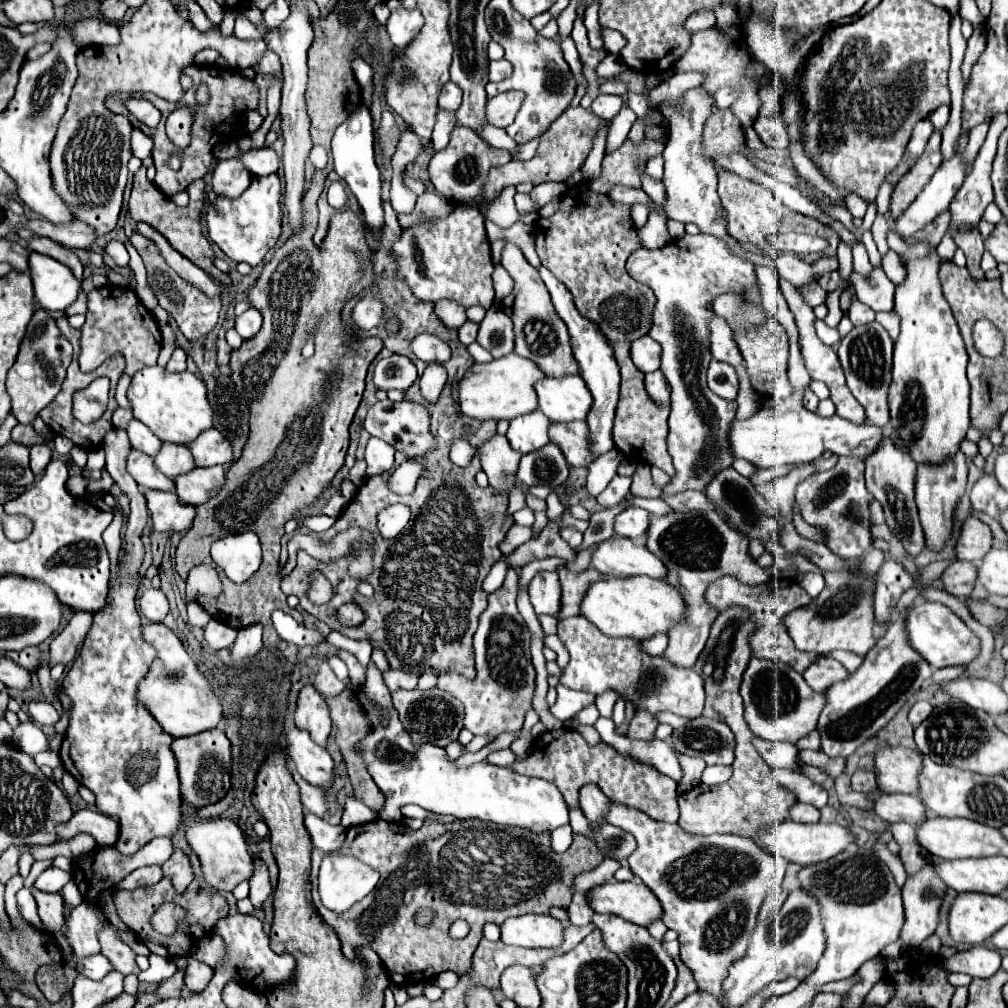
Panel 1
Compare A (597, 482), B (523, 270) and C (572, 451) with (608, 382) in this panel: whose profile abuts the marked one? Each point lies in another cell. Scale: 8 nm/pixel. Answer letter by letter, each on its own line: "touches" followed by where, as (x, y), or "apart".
A: touches (605, 453)
B: touches (560, 319)
C: touches (588, 440)

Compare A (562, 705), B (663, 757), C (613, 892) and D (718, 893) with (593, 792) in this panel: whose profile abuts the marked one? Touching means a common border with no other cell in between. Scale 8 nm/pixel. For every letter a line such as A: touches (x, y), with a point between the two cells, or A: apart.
A: apart
B: apart
C: apart
D: touches (607, 812)

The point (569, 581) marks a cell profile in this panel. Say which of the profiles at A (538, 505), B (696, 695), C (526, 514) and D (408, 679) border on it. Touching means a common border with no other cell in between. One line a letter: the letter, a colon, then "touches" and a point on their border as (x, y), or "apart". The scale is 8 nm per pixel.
A: apart
B: touches (568, 617)
C: apart
D: apart

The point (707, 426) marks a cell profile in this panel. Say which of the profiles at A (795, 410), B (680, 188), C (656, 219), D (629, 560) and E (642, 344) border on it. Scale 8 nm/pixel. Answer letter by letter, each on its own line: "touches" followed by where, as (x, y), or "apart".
A: touches (729, 440)
B: touches (728, 247)
C: touches (656, 248)
D: apart
E: touches (660, 347)

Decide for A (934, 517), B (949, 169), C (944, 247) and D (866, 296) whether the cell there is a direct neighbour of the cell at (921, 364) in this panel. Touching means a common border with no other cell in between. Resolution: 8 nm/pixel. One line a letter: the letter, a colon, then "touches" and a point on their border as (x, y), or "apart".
A: touches (939, 463)
B: touches (898, 236)
C: touches (938, 254)
D: touches (894, 297)

